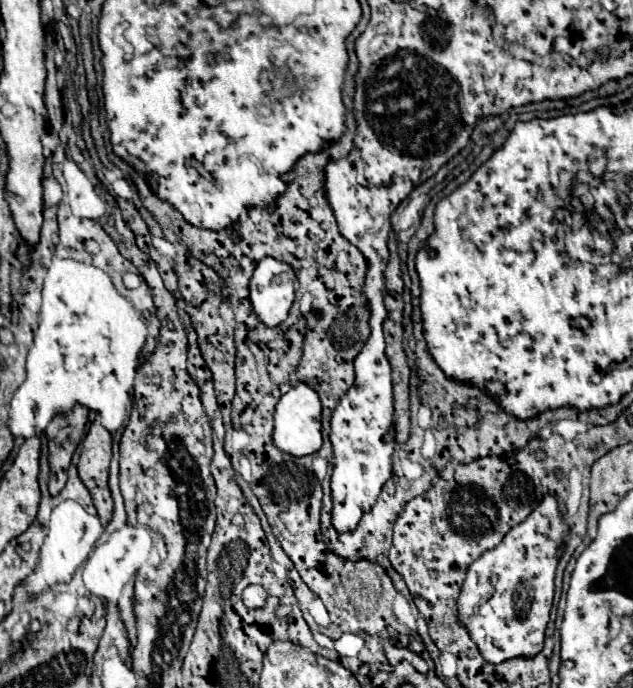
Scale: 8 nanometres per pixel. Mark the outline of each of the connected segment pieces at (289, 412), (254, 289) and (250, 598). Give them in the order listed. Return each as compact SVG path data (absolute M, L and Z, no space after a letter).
M308 384L292 386L276 404L274 412L274 444L292 456L308 456L316 454L322 446L322 432L320 432L320 412L322 404L318 394Z
M262 258L250 278L250 304L268 328L282 324L294 302L294 270L274 258Z
M252 584L248 586L244 592L242 592L242 602L248 606L248 608L258 608L258 606L264 606L266 602L266 590L260 586L260 584Z

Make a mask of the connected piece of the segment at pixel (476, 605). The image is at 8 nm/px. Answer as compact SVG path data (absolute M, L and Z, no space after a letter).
M548 494L522 524L504 536L500 546L484 552L468 566L458 596L458 618L486 662L500 664L510 658L532 658L542 650L554 598L554 572L566 536L568 526L556 498Z

